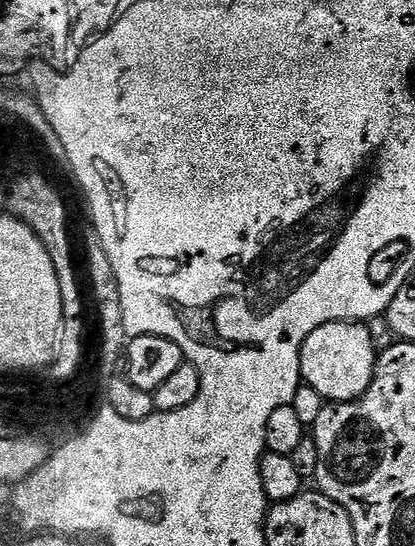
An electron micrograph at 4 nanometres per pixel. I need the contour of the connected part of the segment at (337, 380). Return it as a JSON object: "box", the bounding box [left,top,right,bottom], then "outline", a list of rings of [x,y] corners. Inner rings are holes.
{"box":[301,320,377,402],"outline":[[[353,320],[317,326],[301,346],[302,383],[312,387],[327,402],[346,402],[363,396],[375,373],[377,347],[366,323]]]}

